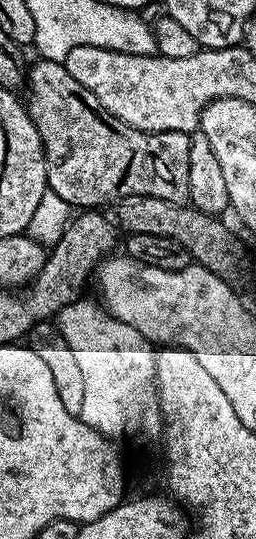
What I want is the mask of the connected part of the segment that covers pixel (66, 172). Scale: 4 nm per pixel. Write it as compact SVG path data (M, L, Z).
M36 60L36 65L29 69L25 77L25 90L27 89L27 97L25 96L25 104L27 114L33 119L33 123L39 128L39 134L43 140L43 154L45 155L45 163L47 164L47 188L50 192L61 195L61 199L65 199L65 203L72 207L103 207L106 201L110 203L119 203L123 198L139 195L152 196L155 199L169 201L173 204L182 205L189 198L189 143L190 136L177 131L169 131L168 133L146 133L140 129L129 127L121 119L117 119L113 115L109 115L109 111L105 111L105 107L101 107L101 102L97 99L97 95L93 95L93 91L85 91L85 87L81 87L81 83L77 83L77 79L73 79L73 75L69 75L69 71L64 67L62 61L45 61Z

